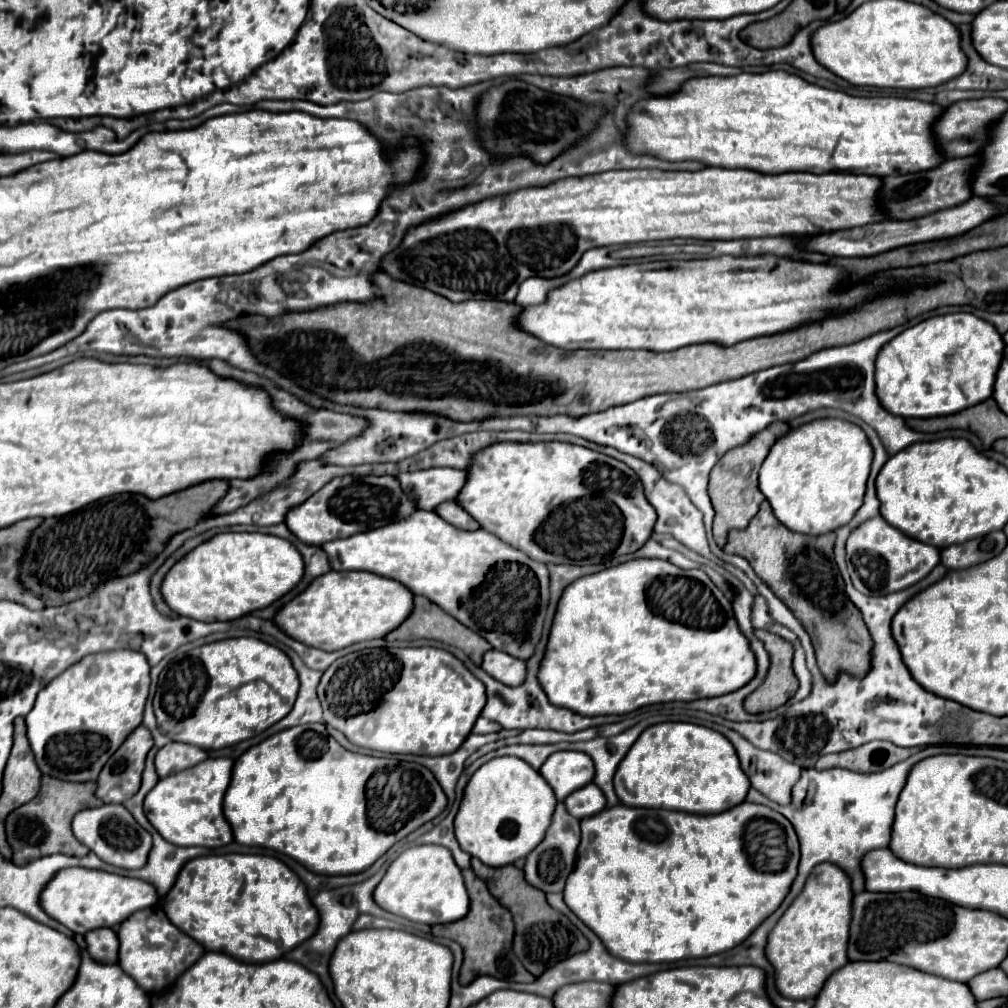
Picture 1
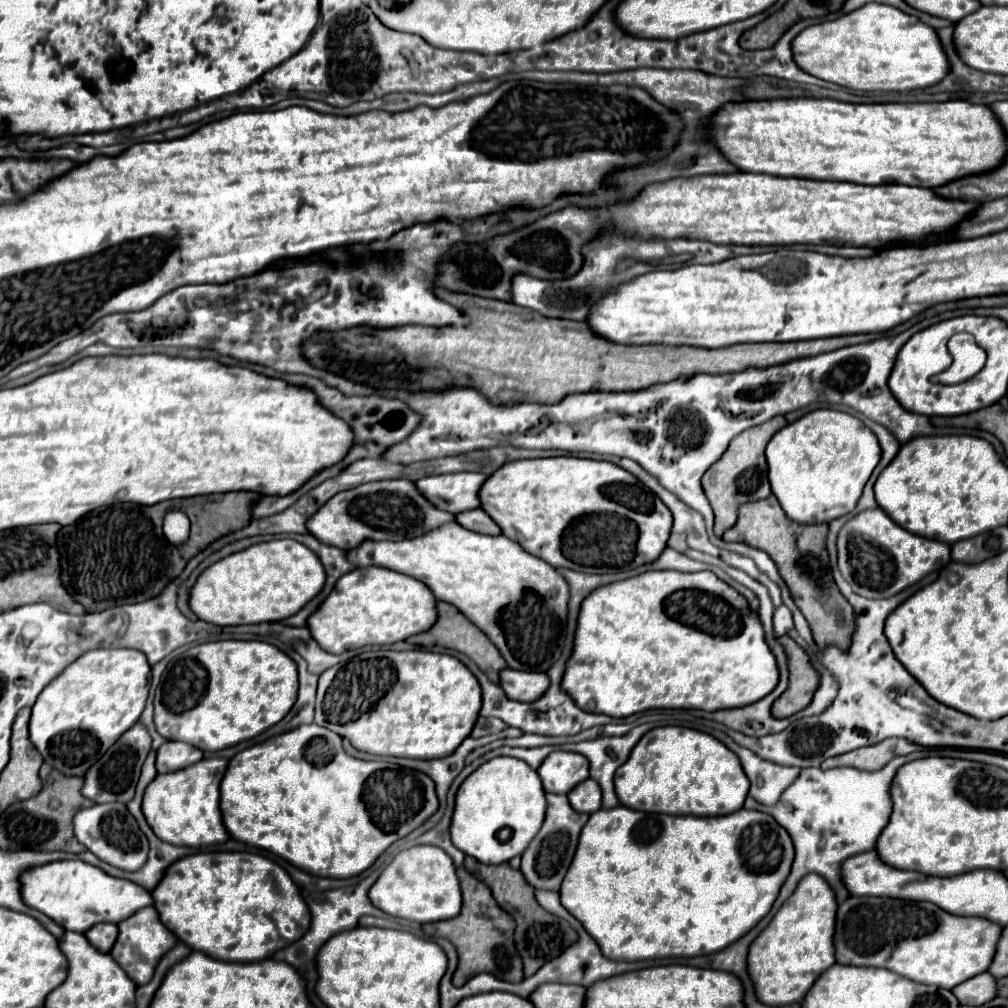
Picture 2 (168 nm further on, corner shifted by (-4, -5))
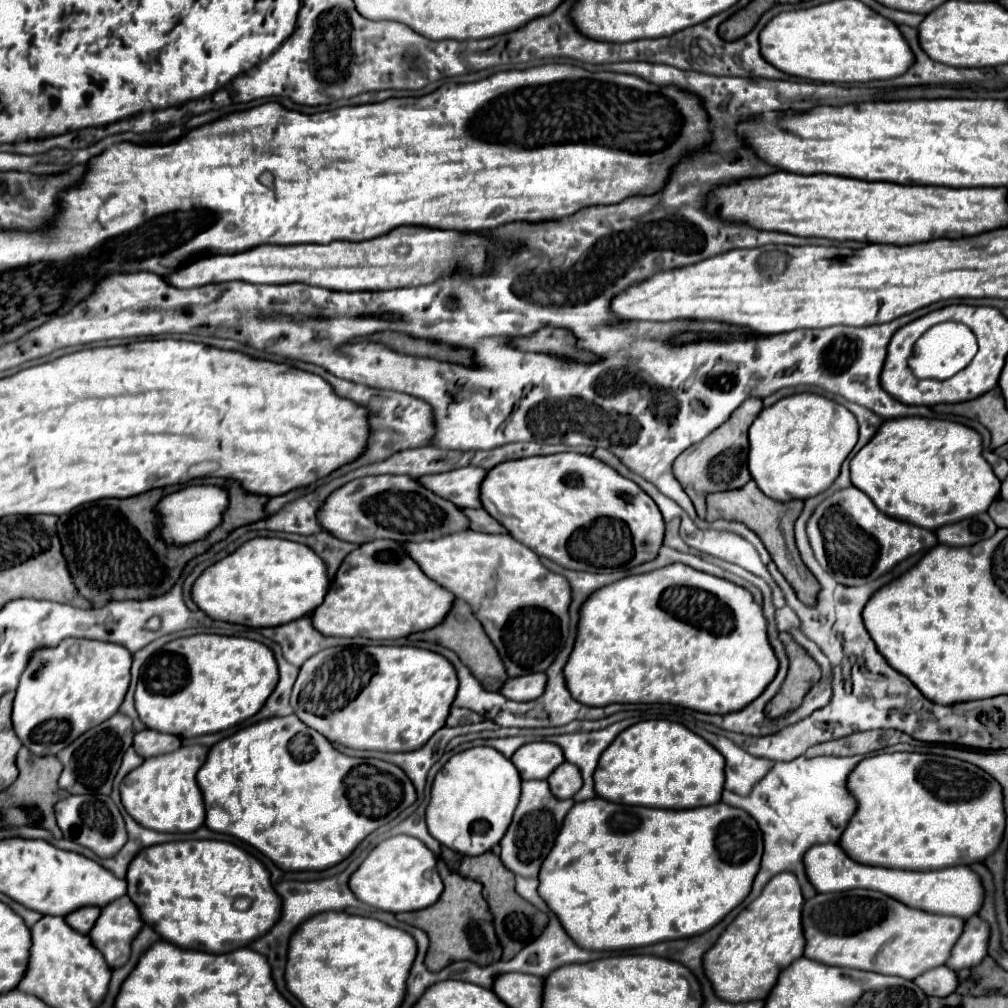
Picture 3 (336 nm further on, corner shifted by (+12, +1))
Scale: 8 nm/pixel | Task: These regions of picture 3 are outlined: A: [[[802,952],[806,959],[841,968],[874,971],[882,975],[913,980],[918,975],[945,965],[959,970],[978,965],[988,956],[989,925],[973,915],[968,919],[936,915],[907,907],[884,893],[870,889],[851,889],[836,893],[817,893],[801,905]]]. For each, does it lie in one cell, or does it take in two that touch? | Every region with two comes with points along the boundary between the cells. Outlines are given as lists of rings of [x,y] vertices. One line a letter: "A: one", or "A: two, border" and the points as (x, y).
A: two, border (965, 920), (963, 928), (944, 961), (945, 964)

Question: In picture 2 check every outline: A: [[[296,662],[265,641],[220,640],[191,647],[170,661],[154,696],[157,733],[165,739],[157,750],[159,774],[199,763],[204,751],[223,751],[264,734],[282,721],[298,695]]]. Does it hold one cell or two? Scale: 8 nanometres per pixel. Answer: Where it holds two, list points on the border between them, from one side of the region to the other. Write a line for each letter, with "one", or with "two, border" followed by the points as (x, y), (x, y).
A: two, border (165, 740), (181, 740), (198, 747), (202, 752)

